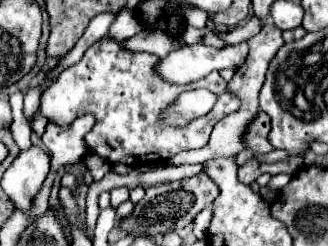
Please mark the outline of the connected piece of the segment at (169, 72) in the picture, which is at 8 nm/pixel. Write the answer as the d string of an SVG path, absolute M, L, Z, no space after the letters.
M248 43L228 45L214 49L208 45L184 45L182 49L166 55L158 65L158 73L170 83L192 83L220 69L238 69L248 57Z

